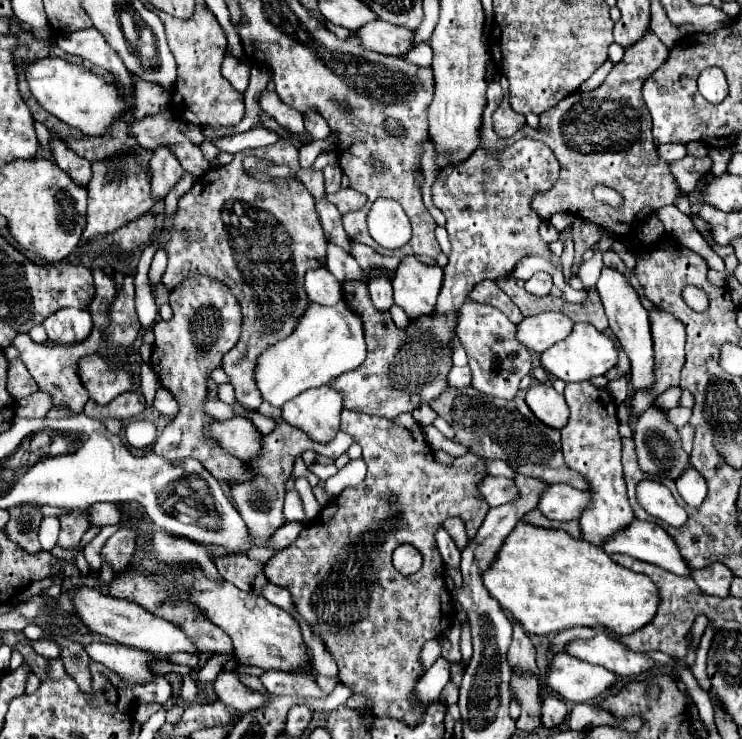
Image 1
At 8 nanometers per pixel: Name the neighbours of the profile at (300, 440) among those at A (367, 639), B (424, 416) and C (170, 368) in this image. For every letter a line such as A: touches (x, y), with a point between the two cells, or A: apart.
A: touches (347, 434)
B: apart
C: touches (241, 480)

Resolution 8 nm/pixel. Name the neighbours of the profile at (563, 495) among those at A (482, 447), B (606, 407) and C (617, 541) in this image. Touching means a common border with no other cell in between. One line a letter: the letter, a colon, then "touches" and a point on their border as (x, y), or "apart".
A: touches (567, 484)
B: touches (585, 505)
C: apart

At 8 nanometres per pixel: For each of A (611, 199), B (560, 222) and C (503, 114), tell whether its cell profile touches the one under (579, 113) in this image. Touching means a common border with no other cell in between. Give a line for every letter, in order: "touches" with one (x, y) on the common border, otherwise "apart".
A: touches (604, 203)
B: touches (562, 211)
C: touches (493, 127)

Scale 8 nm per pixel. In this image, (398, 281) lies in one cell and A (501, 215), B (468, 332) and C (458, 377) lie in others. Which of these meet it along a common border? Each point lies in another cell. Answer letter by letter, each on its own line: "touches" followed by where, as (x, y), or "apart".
A: touches (435, 301)
B: apart
C: apart

